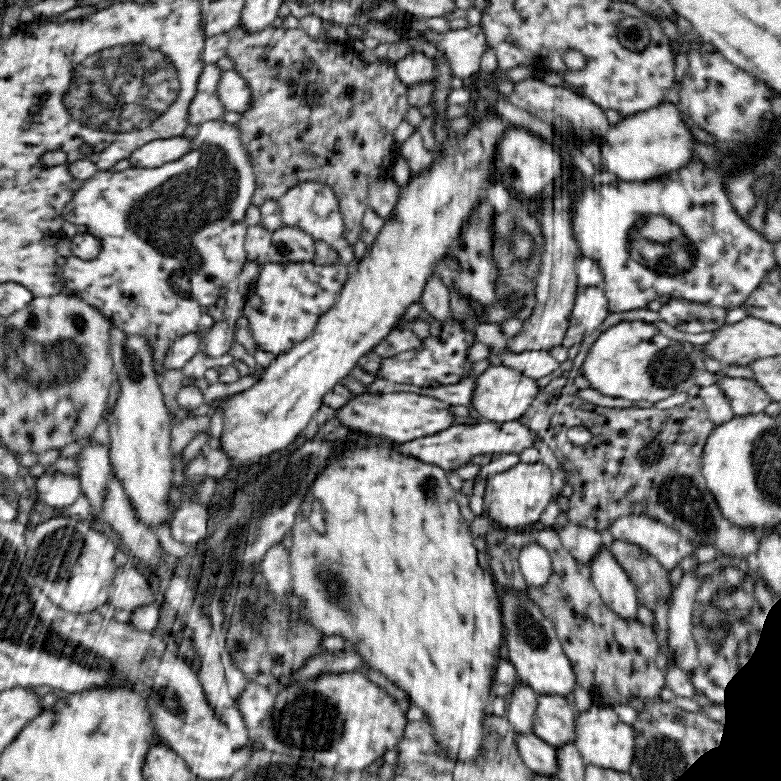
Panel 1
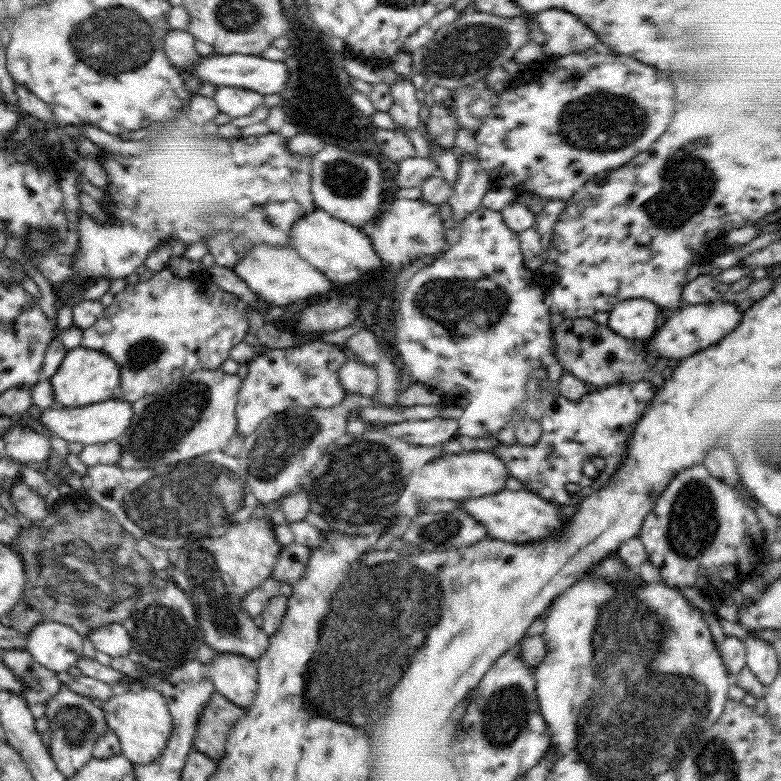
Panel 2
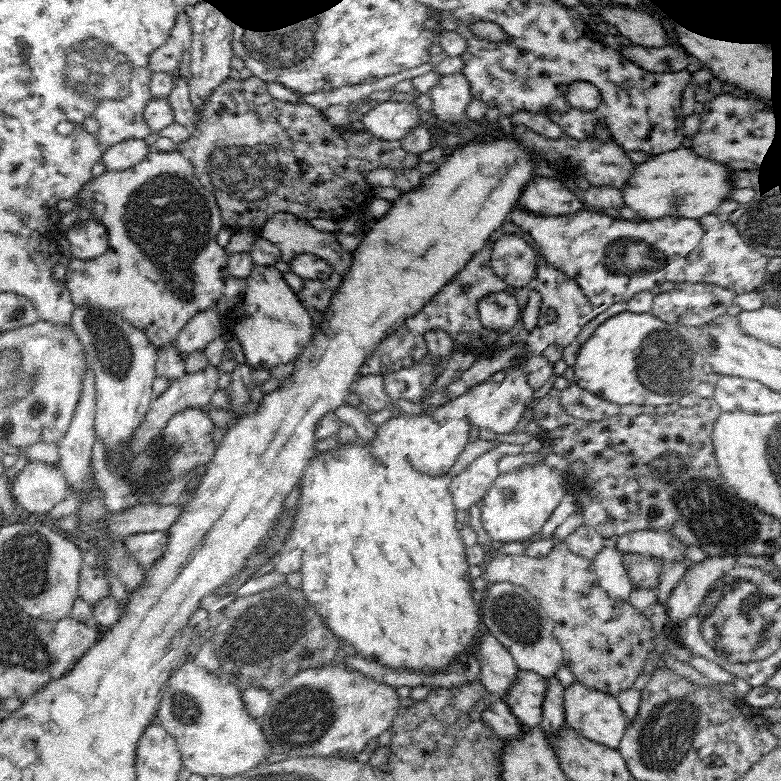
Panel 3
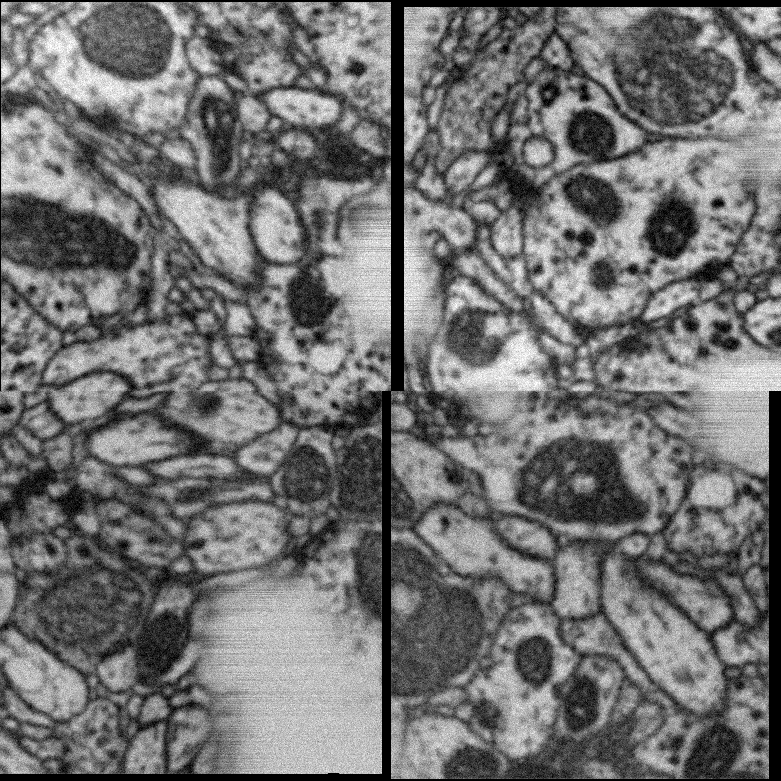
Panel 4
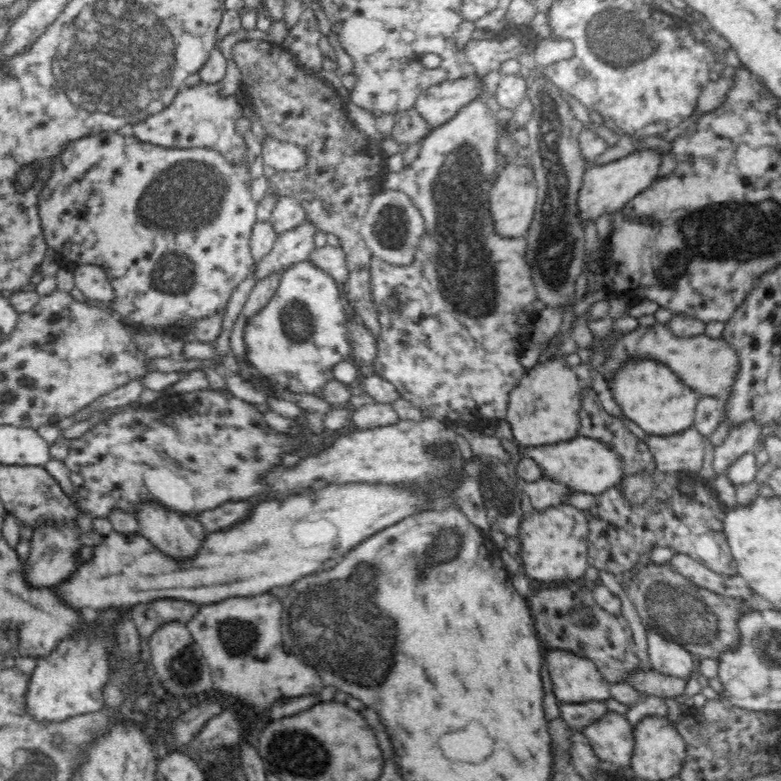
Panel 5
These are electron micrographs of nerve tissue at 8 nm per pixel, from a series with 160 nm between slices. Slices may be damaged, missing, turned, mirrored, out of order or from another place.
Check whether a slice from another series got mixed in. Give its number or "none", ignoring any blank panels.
none

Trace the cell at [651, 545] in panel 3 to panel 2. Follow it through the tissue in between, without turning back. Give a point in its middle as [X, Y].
[32, 508]

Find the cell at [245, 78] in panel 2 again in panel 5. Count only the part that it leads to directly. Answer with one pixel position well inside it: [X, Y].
[438, 104]

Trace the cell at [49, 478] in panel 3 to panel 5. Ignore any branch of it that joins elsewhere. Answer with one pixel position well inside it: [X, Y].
[22, 446]

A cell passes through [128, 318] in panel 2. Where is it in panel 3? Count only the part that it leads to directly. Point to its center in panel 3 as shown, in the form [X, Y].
[780, 328]

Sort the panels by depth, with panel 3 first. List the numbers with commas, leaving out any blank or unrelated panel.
3, 1, 5, 4, 2

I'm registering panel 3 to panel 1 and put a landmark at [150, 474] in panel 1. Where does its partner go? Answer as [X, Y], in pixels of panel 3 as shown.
[129, 483]

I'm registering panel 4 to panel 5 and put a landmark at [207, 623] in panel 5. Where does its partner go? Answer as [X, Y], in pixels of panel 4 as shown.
[566, 638]

